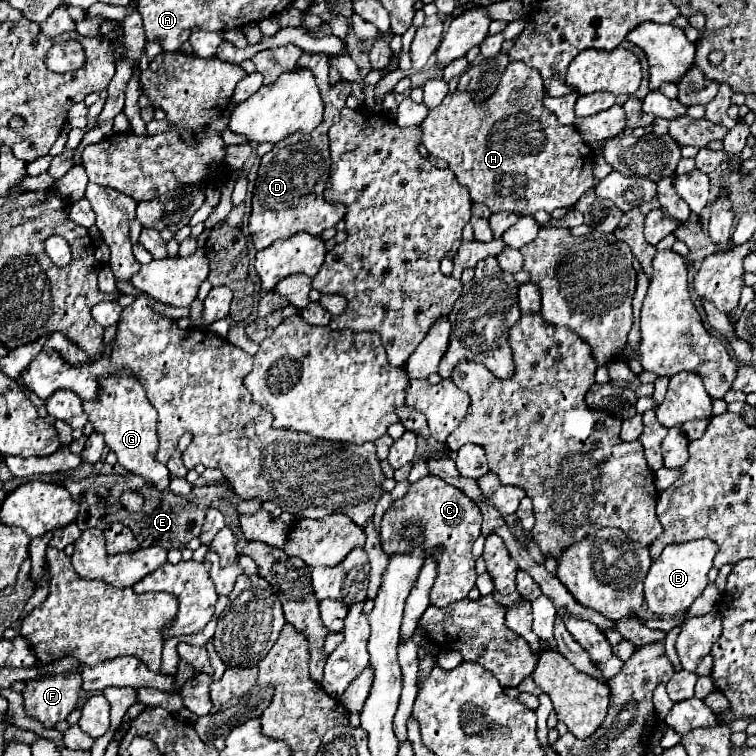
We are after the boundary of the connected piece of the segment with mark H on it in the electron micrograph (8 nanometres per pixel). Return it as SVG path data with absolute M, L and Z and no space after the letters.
M521 61L507 65L497 91L483 105L475 105L469 93L453 93L443 99L443 103L429 111L427 119L421 123L423 141L431 155L447 161L449 169L455 173L457 181L465 185L475 203L483 203L491 213L515 213L515 215L535 215L537 211L555 211L559 207L573 207L577 199L593 187L593 149L583 141L575 127L559 125L557 117L543 109L543 81L537 69L527 69Z

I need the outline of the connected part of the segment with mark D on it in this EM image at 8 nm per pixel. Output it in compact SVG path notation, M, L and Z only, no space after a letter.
M303 53L299 59L297 67L305 67L311 69L313 75L317 77L317 85L325 103L325 113L323 113L323 121L319 123L319 127L315 127L309 135L295 135L295 137L287 137L283 141L279 141L269 153L263 155L261 159L261 167L257 173L257 181L255 181L255 191L253 191L253 211L249 217L249 233L253 239L253 245L257 251L269 247L273 241L277 239L287 239L295 233L311 233L311 235L321 235L325 229L335 227L343 217L345 217L345 207L343 205L333 205L327 203L323 199L323 189L327 185L329 179L329 149L327 149L327 131L331 125L335 125L339 121L339 111L345 105L345 99L351 91L351 87L345 81L339 81L335 85L329 85L329 57L327 55L311 55L311 53Z

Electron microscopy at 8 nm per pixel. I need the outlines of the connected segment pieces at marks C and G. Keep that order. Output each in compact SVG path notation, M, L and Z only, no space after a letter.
M427 475L409 487L409 493L399 499L381 521L381 547L387 555L397 551L407 551L407 545L399 539L401 527L409 523L423 525L425 533L425 553L433 553L439 545L443 547L437 561L437 579L431 589L431 605L447 607L459 599L465 599L467 593L475 587L475 559L471 555L471 547L475 539L481 535L481 511L479 507L457 487L447 481Z
M105 379L101 381L101 393L95 401L85 401L83 411L89 415L95 433L101 433L105 445L117 455L117 463L129 473L145 477L159 491L169 489L169 469L167 465L155 459L159 449L159 439L155 431L157 413L155 407L147 401L143 387L133 379Z

